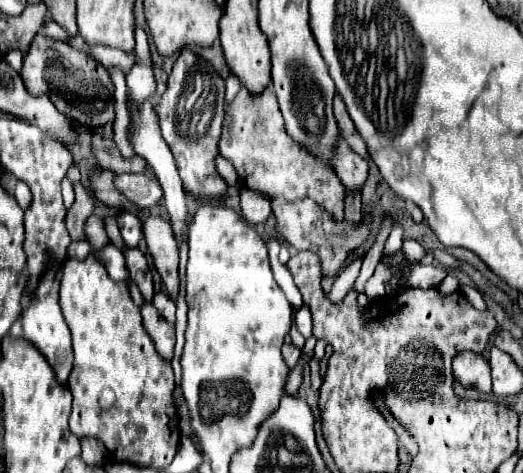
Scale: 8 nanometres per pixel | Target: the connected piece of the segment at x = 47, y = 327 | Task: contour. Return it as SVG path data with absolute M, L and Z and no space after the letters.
M55 266L43 274L39 288L35 290L35 296L31 296L31 304L23 312L23 332L25 332L25 340L31 342L45 356L49 366L55 370L59 384L67 386L67 378L73 362L73 350L71 350L69 328L59 308L59 278L61 278L61 272Z

